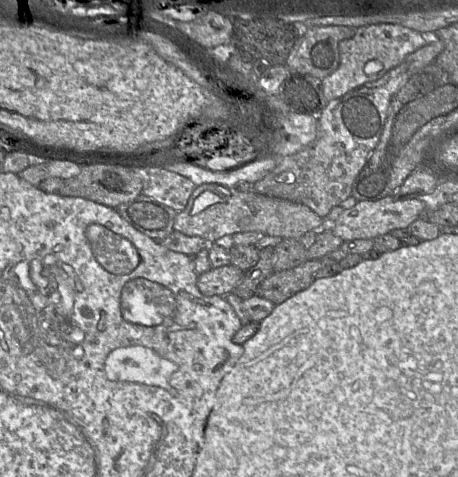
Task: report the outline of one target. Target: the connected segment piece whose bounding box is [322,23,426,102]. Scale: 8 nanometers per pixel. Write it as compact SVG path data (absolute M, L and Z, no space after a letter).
M380 23L357 28L352 38L339 43L338 68L322 79L326 100L329 102L340 98L366 83L377 80L424 45L426 45L426 39L421 33L398 24Z

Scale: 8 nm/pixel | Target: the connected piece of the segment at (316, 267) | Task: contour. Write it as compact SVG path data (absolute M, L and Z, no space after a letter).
M308 259L294 268L274 271L258 286L256 295L276 306L308 288L315 280L333 273L333 268L324 264L322 260Z

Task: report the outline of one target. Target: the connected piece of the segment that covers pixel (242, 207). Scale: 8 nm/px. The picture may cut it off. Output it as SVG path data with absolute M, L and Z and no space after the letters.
M217 183L196 186L186 207L177 212L174 219L174 231L187 236L199 236L208 243L222 242L232 234L249 231L283 239L298 239L310 230L323 227L324 219L303 204L255 191L242 192Z

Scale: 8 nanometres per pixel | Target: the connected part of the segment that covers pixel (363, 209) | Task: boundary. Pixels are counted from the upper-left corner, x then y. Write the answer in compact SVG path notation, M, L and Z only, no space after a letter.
M386 196L377 200L357 201L357 203L344 210L335 222L326 224L334 235L343 241L354 239L374 239L375 237L389 233L394 229L407 229L407 227L425 213L424 203L416 198L396 198Z

